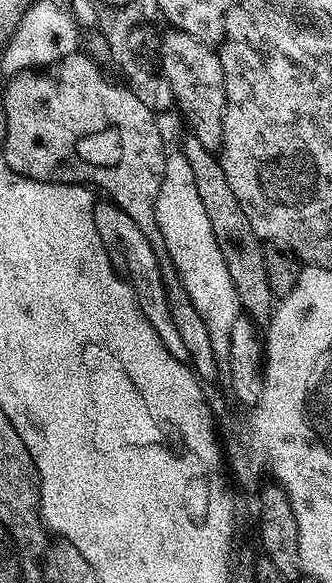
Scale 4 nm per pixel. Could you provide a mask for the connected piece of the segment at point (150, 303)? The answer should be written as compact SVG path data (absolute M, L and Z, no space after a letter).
M112 202L98 203L93 209L97 229L103 239L105 248L109 251L109 257L114 268L133 285L133 293L137 296L139 306L151 322L155 329L155 334L159 334L159 342L167 346L167 350L177 360L187 361L187 349L183 347L183 341L179 330L175 326L175 318L171 318L171 306L167 298L165 283L159 270L159 262L155 262L155 250L151 250L151 242L147 242L147 234L127 218L127 214L118 204Z

